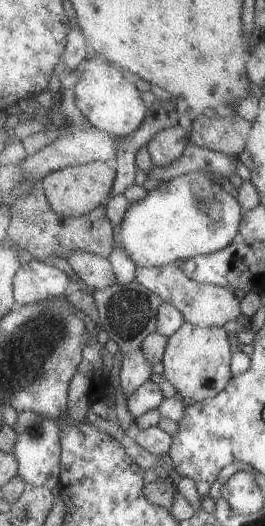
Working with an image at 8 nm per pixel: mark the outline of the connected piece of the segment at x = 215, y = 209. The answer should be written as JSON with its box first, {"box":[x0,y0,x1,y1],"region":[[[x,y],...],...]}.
{"box":[116,172,245,268],"region":[[[190,172],[162,182],[158,188],[150,190],[148,198],[136,202],[130,208],[122,230],[116,233],[117,247],[126,248],[126,252],[130,252],[130,256],[142,268],[164,268],[168,264],[176,263],[177,260],[212,254],[230,246],[241,235],[241,224],[245,219],[242,202],[209,176],[210,174],[206,172]]]}

